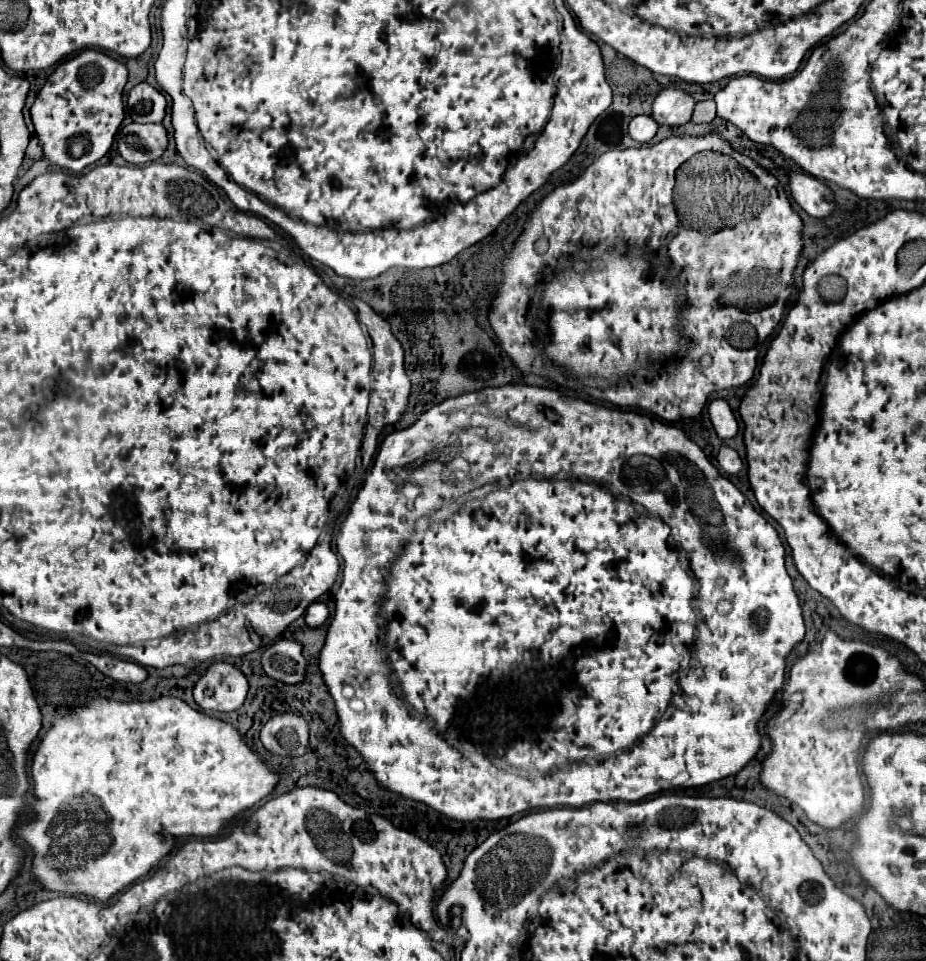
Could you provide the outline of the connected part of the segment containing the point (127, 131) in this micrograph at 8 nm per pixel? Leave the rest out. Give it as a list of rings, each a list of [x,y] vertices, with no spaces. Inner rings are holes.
[[[130,123],[124,125],[118,135],[120,155],[134,165],[144,165],[160,159],[168,147],[168,131],[162,123]]]

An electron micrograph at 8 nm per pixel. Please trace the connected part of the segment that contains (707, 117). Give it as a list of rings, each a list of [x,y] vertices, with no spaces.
[[[700,101],[694,107],[692,121],[694,123],[710,123],[716,117],[716,103],[714,101]]]

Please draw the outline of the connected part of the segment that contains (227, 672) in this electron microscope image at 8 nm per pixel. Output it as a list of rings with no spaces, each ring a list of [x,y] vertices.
[[[216,661],[194,685],[194,699],[206,711],[234,711],[248,693],[244,673],[226,661]]]

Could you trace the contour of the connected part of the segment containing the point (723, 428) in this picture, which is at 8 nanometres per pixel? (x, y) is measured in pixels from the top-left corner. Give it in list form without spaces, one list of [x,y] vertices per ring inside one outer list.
[[[712,399],[708,405],[708,415],[710,415],[710,421],[720,439],[730,439],[736,435],[738,421],[732,415],[732,411],[724,399]]]

